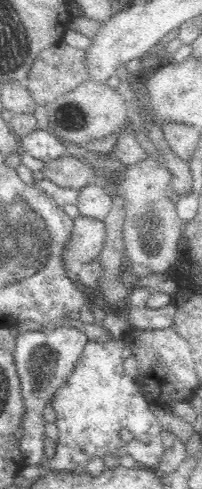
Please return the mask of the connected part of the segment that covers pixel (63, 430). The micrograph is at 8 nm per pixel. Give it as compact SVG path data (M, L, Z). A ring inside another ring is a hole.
M122 339L103 343L88 341L85 345L76 367L56 391L51 403L56 413L54 425L59 429L59 442L53 457L45 460L46 468L77 472L85 470L94 457L103 459L106 455L117 455L118 458L130 455L139 467L157 469L166 450L160 436L163 428L148 409L148 401L138 393L138 383L126 374L122 366L128 355L133 353ZM122 429L131 431L134 437L131 442L120 438Z

